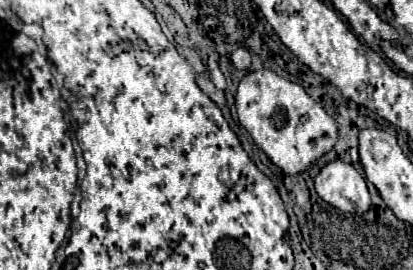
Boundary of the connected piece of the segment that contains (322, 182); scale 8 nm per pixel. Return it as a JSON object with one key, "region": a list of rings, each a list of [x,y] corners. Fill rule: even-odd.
{"region":[[[347,162],[327,164],[315,178],[317,194],[333,208],[347,214],[365,214],[371,208],[371,194],[365,178]]]}

